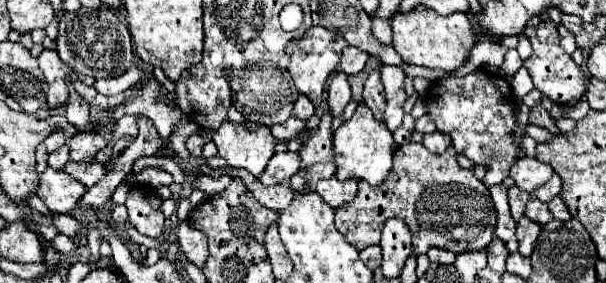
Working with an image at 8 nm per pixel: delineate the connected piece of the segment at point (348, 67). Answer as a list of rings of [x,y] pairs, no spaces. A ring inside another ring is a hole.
[[[347,47],[347,49],[343,51],[343,55],[341,55],[339,67],[341,67],[341,71],[347,73],[347,75],[357,75],[357,73],[363,71],[367,59],[369,59],[367,53],[359,51],[357,47]]]

